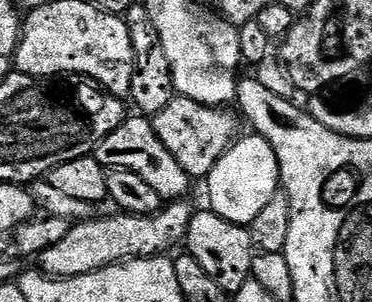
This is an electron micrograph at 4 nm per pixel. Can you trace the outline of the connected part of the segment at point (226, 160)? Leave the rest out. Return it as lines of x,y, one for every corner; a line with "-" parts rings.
251,135
241,136
233,141
231,147
218,159
218,163
208,173
208,201
211,212
225,215
251,215
262,211
270,199
281,188
280,168
274,155
274,147
264,137

